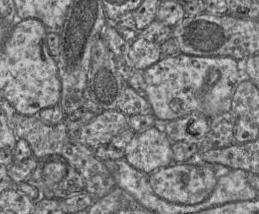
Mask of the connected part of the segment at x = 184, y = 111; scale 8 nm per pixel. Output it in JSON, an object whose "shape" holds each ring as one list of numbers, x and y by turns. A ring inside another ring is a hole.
{"shape":[[179,53,162,57,143,71,143,77,143,95,158,123,179,119,190,113,201,113,211,118,230,111,231,96,242,79,242,62,228,56,192,56],[211,70,219,72,219,79,208,86,207,76]]}

